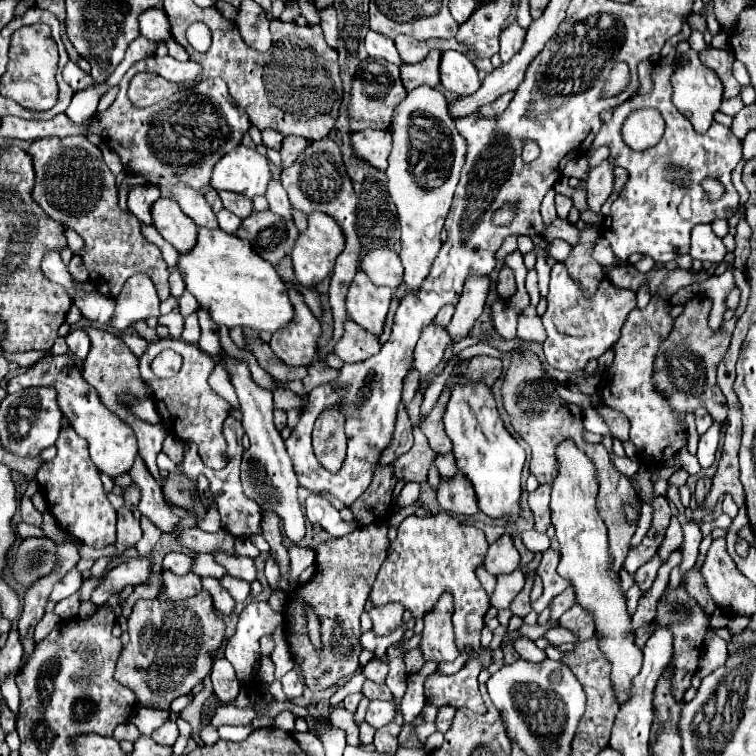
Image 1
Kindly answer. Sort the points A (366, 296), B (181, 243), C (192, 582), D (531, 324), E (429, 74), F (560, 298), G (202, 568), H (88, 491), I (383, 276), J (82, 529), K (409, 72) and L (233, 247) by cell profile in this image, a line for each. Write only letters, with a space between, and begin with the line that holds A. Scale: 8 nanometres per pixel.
A
B
C
D
E K
F
G
H J
I
L

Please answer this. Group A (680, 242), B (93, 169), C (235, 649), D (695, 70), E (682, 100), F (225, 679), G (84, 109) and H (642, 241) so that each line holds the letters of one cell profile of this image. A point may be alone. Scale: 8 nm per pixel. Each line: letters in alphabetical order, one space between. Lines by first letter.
A H
B
C
D E
F
G

